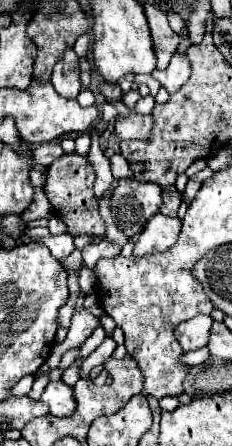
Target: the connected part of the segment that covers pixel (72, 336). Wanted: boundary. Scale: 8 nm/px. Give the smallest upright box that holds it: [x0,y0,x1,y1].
[48,309,100,369]

